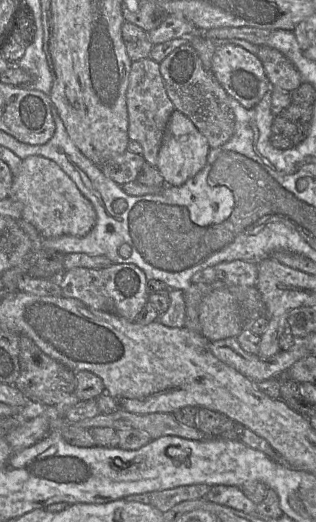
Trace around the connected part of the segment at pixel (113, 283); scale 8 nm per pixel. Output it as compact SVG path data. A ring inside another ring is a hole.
M112 263L102 269L73 268L58 277L63 297L77 299L92 309L115 314L130 322L135 321L148 302L146 283L144 272L131 263Z

